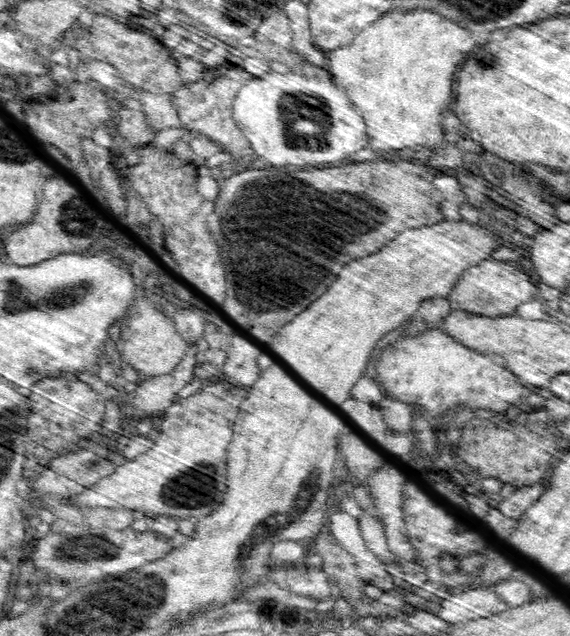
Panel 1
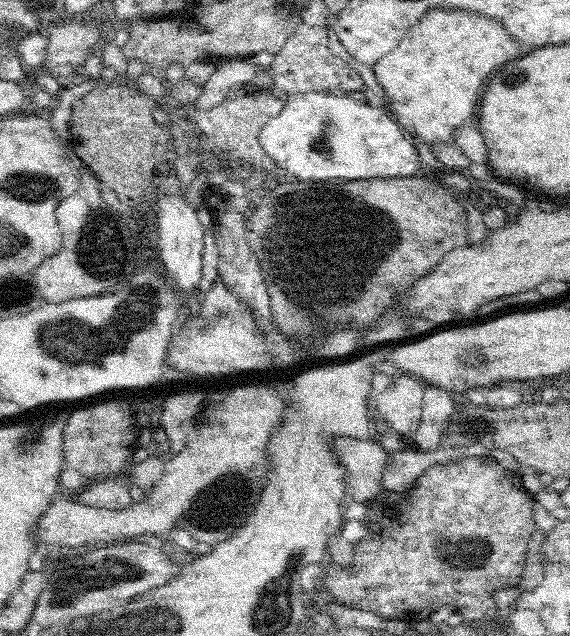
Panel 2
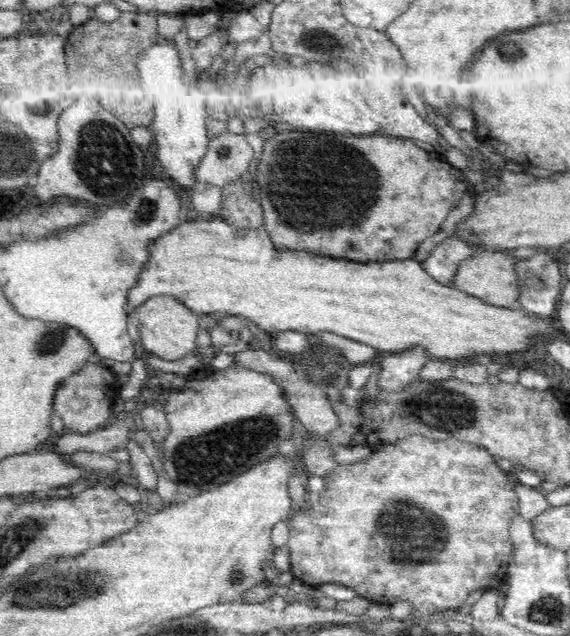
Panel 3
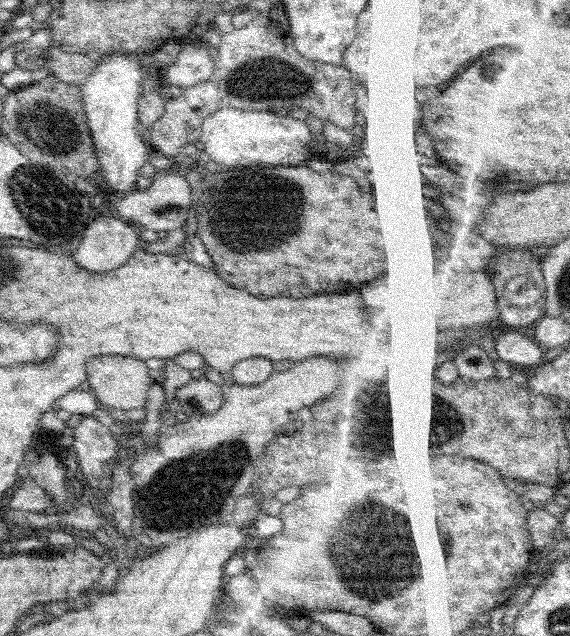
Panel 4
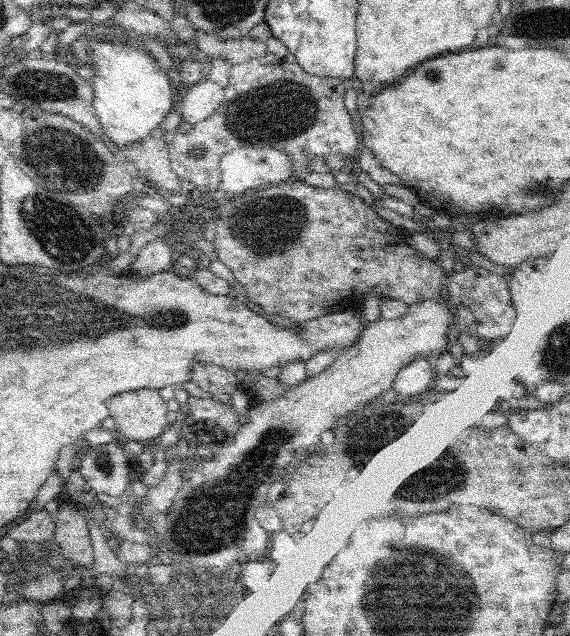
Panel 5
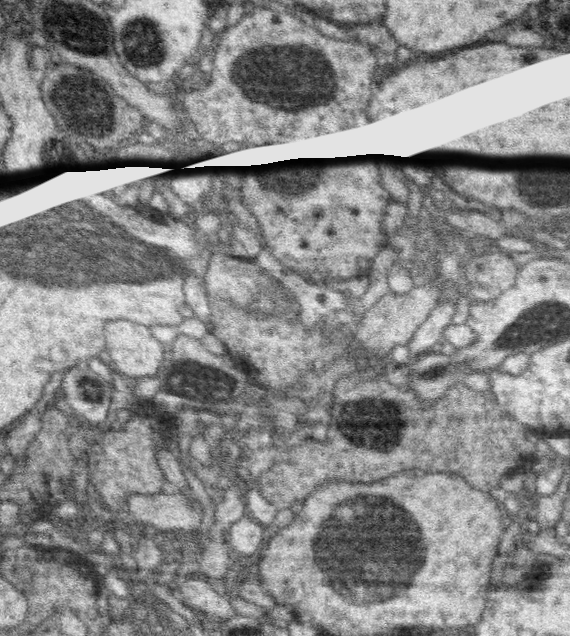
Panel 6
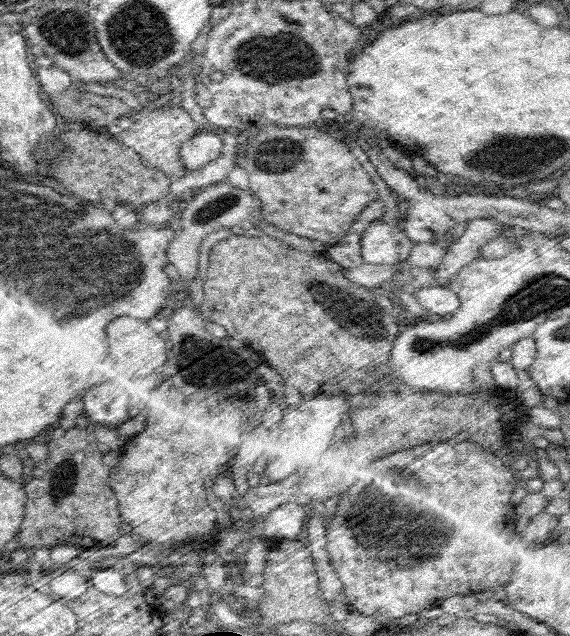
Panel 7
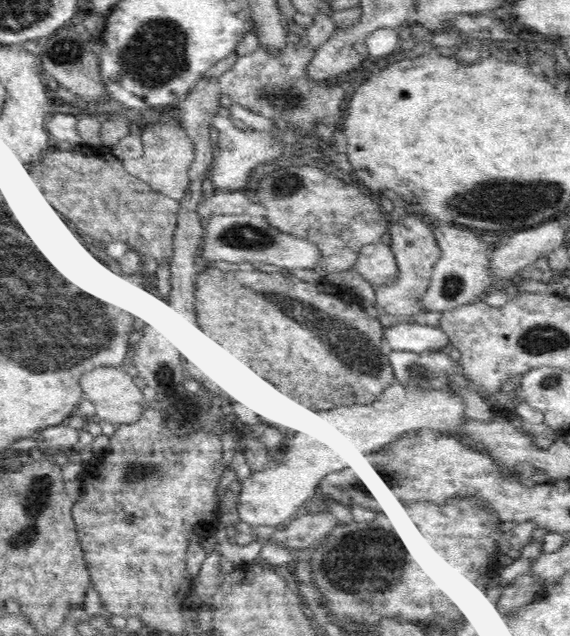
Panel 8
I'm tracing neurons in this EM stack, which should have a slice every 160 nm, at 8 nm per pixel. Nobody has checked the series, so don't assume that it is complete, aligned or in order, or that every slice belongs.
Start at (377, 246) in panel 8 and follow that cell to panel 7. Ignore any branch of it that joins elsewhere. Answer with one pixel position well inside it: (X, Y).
(386, 245)

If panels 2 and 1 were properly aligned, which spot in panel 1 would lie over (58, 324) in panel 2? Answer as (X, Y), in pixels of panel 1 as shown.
(29, 283)

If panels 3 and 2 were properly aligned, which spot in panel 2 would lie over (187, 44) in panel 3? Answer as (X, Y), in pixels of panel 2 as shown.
(186, 112)

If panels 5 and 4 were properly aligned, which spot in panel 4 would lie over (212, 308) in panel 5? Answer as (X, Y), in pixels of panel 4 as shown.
(193, 287)

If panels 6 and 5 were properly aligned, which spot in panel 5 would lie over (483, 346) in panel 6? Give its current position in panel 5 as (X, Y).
(508, 395)

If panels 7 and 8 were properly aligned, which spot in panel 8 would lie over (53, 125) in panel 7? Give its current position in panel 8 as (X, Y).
(59, 150)

